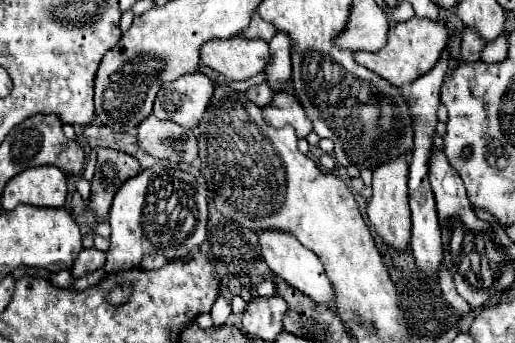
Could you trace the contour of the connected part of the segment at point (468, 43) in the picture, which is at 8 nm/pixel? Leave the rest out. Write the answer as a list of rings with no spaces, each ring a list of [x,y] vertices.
[[[473,31],[463,33],[459,61],[477,61],[479,59],[479,53],[483,51],[483,47],[485,47],[485,41],[481,39],[479,33],[473,33]]]

